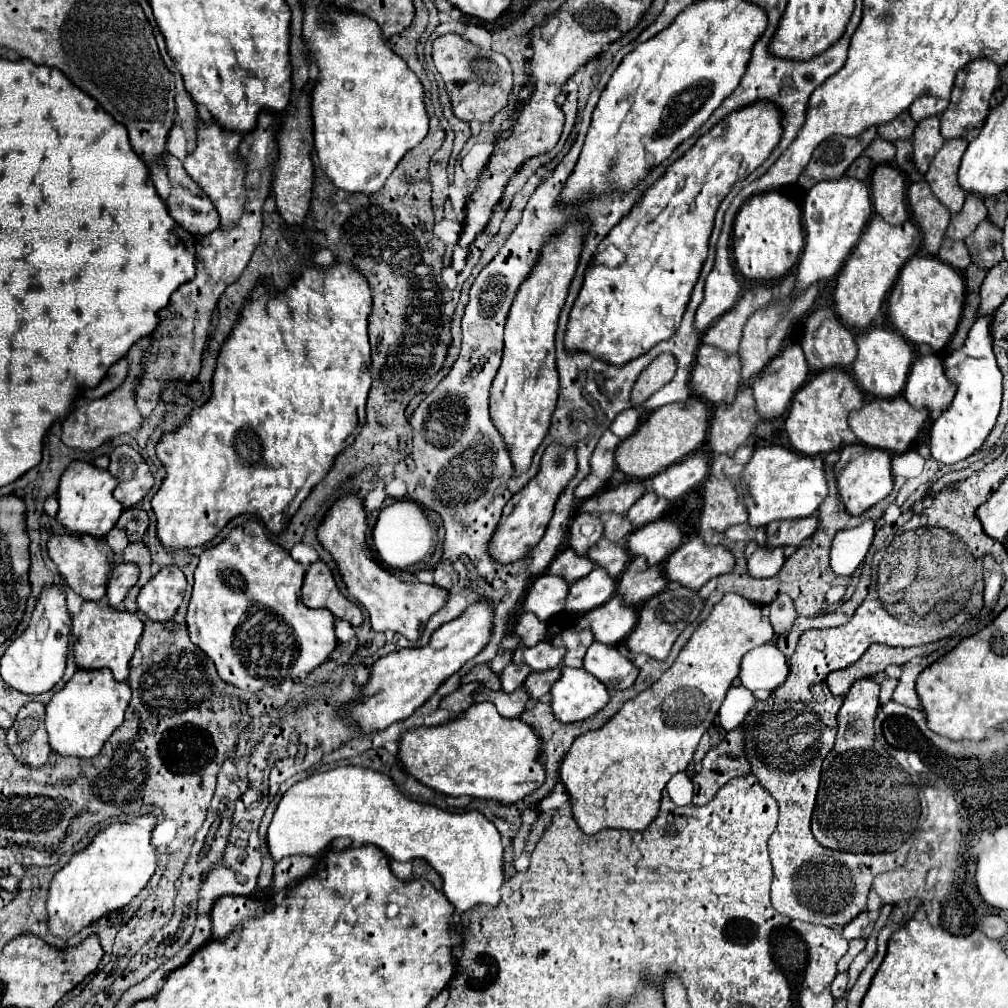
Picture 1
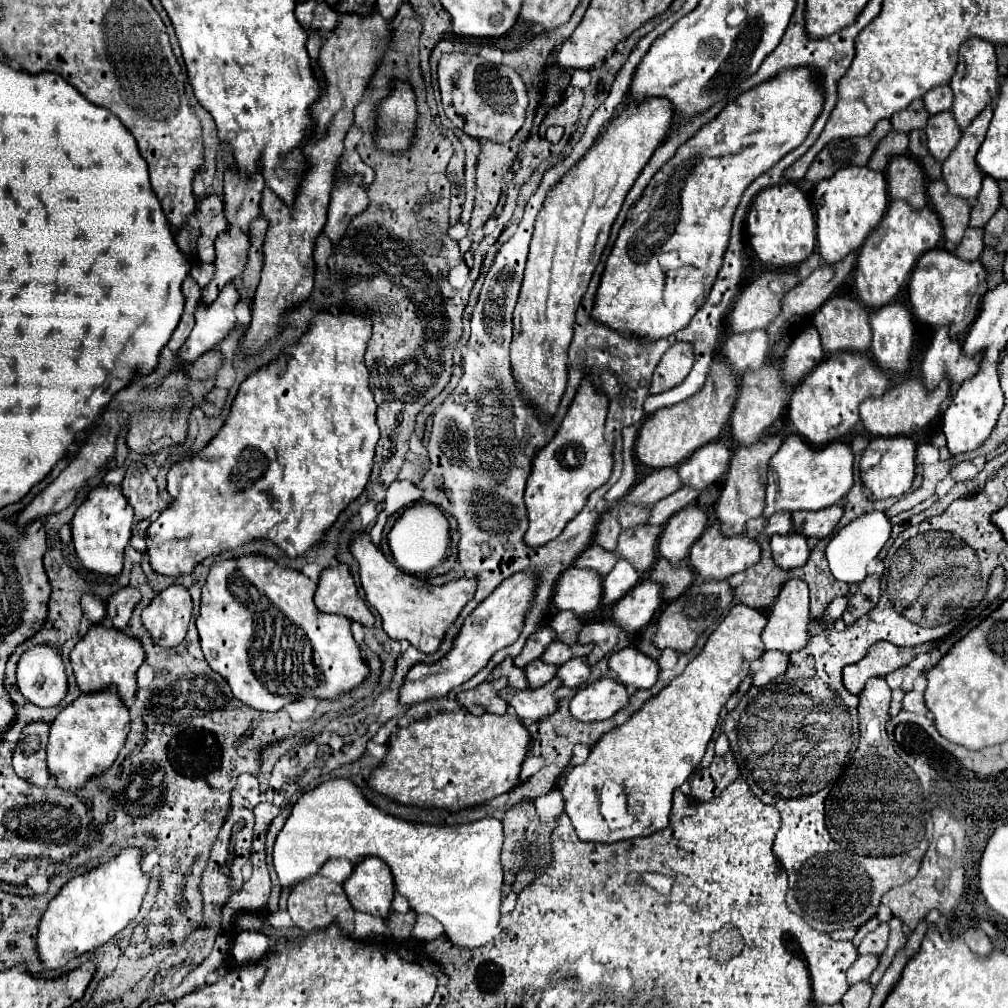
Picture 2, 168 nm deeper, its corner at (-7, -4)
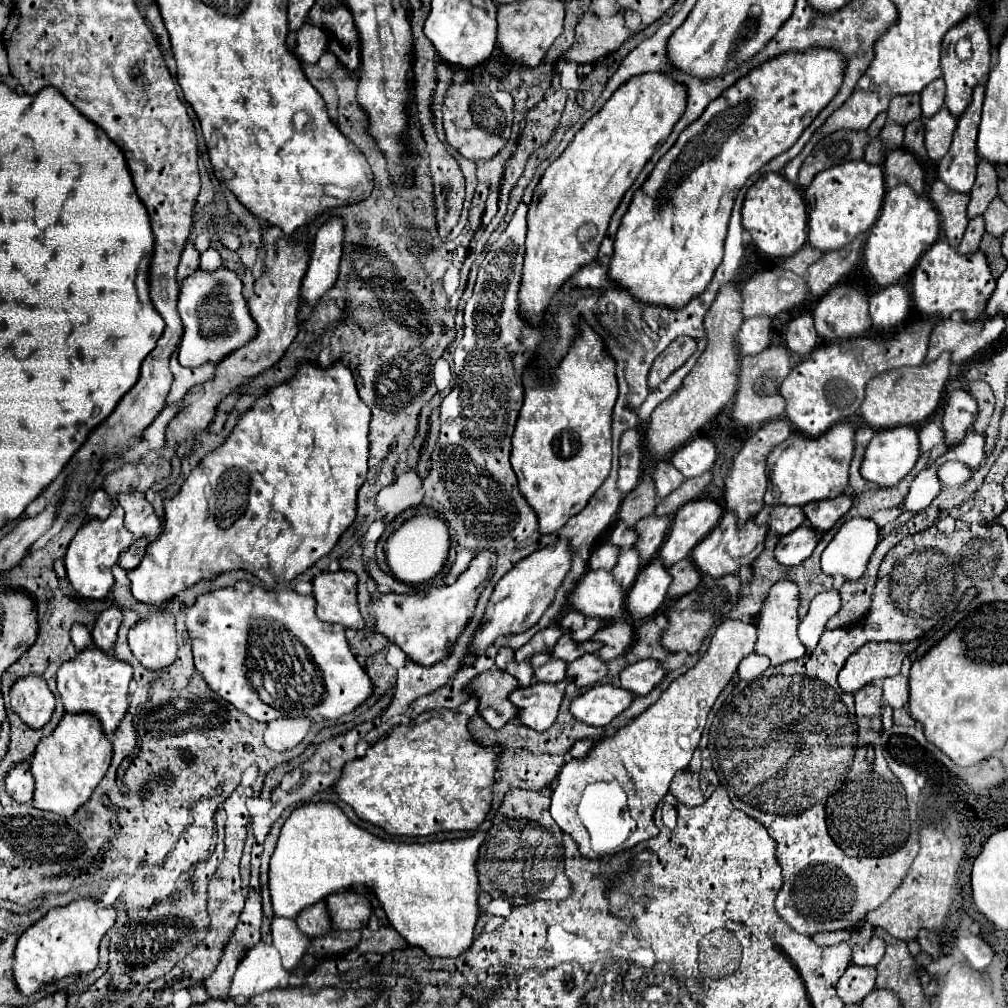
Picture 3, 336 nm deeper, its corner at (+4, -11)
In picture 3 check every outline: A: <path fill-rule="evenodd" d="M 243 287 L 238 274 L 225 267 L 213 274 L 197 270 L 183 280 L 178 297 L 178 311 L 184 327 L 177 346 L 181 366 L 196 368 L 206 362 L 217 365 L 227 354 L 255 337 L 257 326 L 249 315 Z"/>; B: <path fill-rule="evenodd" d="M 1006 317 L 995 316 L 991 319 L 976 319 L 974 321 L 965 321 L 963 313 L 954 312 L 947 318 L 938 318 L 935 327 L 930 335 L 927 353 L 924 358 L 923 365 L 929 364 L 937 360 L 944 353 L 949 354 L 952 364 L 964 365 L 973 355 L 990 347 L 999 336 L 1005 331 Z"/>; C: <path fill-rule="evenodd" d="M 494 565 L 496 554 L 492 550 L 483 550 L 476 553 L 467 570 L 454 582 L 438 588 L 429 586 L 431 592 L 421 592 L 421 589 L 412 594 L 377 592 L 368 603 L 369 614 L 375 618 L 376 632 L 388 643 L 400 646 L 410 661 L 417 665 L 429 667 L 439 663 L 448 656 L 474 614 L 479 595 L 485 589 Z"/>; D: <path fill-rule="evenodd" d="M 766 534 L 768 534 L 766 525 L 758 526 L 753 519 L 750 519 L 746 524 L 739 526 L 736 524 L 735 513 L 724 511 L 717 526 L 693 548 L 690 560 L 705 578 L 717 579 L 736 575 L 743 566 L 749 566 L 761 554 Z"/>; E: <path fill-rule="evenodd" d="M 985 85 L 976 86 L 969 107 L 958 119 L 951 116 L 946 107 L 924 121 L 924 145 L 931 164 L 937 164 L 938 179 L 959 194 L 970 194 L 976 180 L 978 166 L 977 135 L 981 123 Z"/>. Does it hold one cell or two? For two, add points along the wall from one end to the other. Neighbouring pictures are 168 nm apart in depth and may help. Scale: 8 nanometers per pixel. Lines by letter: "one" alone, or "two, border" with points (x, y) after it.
A: one
B: one
C: one
D: one
E: two, border (957, 119), (948, 150), (937, 164)

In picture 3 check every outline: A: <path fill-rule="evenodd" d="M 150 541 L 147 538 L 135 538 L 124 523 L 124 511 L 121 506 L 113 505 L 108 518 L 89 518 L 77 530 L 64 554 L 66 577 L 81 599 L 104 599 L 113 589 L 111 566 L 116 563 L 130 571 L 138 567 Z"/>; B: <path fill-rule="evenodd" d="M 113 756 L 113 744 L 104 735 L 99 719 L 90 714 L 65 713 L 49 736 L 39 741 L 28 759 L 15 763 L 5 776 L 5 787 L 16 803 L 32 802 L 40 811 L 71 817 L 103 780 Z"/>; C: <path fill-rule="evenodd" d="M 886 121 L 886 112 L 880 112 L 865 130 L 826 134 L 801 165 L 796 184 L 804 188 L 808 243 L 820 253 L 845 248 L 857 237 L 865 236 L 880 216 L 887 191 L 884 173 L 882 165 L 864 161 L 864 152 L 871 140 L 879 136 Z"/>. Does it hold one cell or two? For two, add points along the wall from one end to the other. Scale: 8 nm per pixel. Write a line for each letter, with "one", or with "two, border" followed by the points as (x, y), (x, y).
A: two, border (135, 538), (118, 556), (118, 562)
B: two, border (29, 758), (29, 769), (34, 780), (32, 801)
C: two, border (863, 160), (847, 160), (844, 163), (828, 167), (821, 171), (804, 188)

